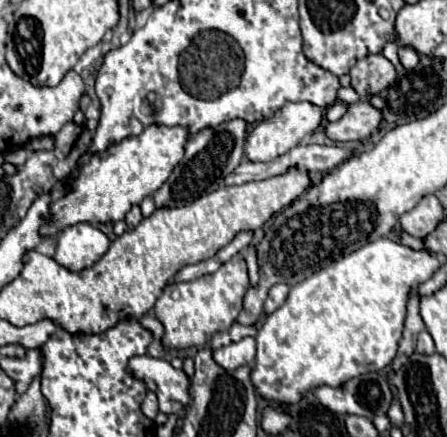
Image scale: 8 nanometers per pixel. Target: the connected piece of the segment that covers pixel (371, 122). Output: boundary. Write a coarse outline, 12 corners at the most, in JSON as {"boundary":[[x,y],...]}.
{"boundary":[[361,99],[325,127],[333,141],[371,135],[383,113]]}

